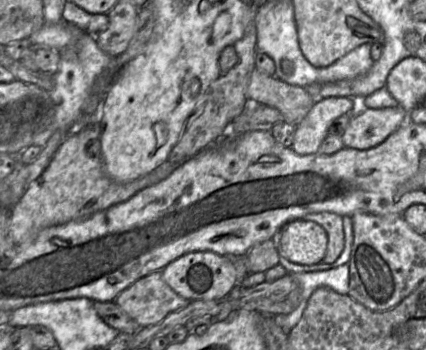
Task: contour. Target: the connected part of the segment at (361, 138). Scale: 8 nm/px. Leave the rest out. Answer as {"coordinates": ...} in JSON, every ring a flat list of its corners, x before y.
{"coordinates":[[400,106,387,108,361,107,342,133,344,147,365,150,382,143,408,121,408,113]]}

